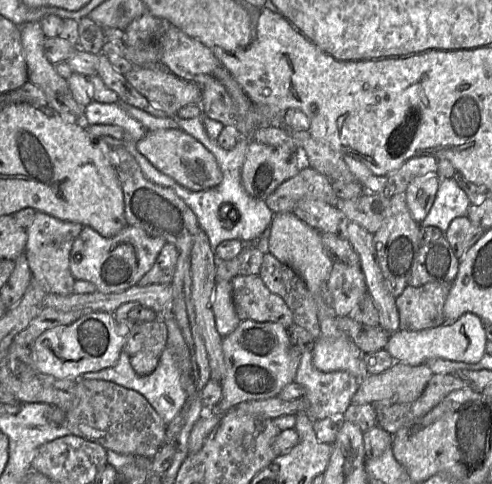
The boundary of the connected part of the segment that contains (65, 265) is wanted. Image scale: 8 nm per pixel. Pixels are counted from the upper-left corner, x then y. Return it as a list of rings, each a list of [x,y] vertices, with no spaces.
[[[37,212],[33,222],[26,228],[27,242],[25,255],[27,257],[29,269],[34,281],[44,283],[50,294],[67,296],[73,293],[75,279],[70,272],[70,252],[74,241],[79,236],[82,228],[79,223],[59,220],[43,212]]]

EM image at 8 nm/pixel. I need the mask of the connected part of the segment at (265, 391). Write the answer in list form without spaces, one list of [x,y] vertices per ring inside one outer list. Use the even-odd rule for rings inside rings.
[[[242,320],[233,332],[222,338],[222,350],[225,366],[220,382],[222,396],[217,404],[208,411],[223,415],[241,402],[277,397],[287,384],[294,382],[300,354],[291,346],[289,330],[279,323]]]

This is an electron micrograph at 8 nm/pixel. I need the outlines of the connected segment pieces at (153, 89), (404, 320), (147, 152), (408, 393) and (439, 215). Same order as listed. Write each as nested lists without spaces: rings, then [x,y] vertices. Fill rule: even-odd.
[[[134,67],[124,76],[140,94],[169,116],[177,116],[178,111],[186,105],[199,104],[201,106],[202,88],[193,81],[175,76],[166,68]]]
[[[429,282],[418,287],[408,285],[395,298],[399,330],[417,332],[446,323],[443,308],[450,287],[449,282]]]
[[[180,128],[147,131],[136,146],[158,170],[189,190],[211,189],[219,185],[223,179],[215,156],[202,143]]]
[[[396,362],[385,372],[361,380],[351,404],[410,403],[418,399],[434,375],[426,365]]]
[[[454,178],[441,179],[432,207],[420,225],[435,226],[444,233],[454,218],[466,216],[470,205]]]

